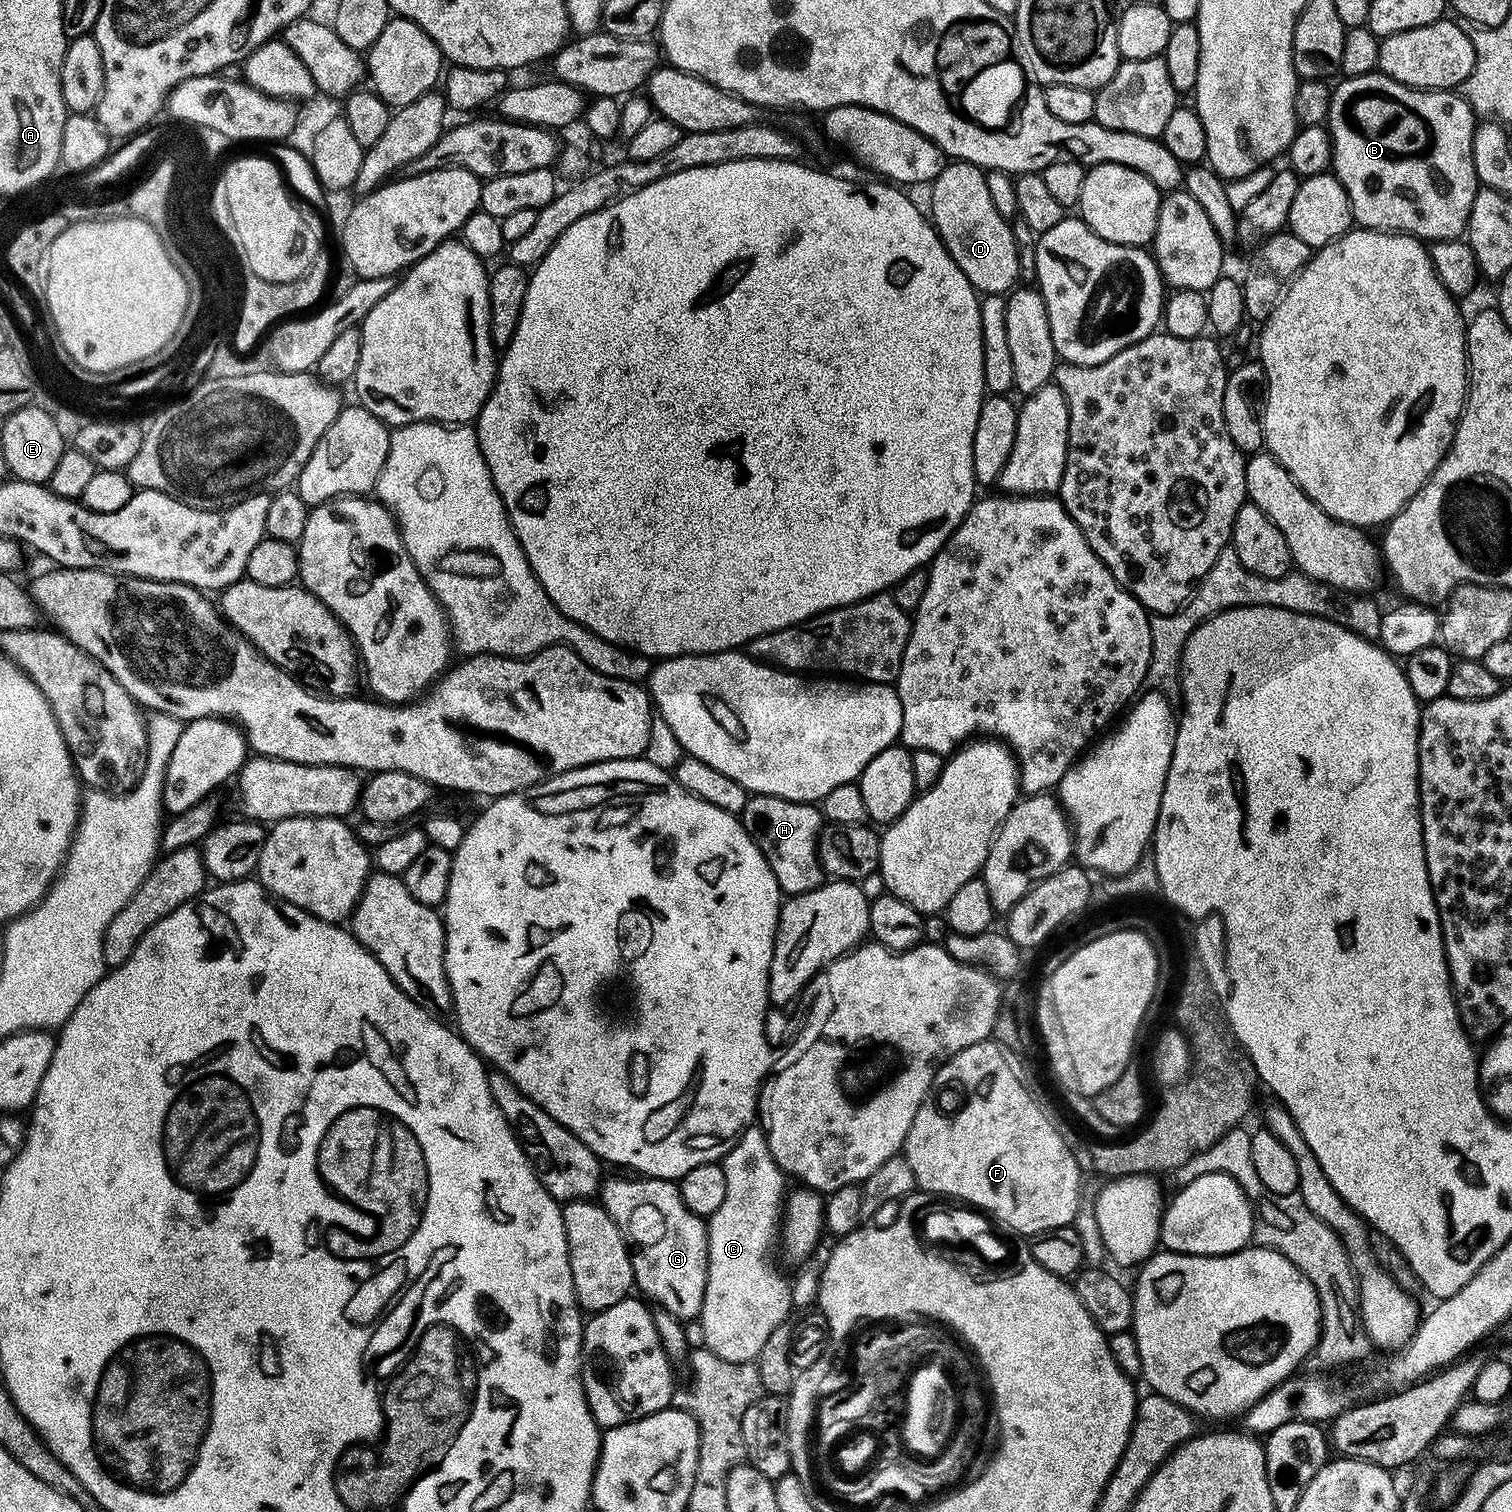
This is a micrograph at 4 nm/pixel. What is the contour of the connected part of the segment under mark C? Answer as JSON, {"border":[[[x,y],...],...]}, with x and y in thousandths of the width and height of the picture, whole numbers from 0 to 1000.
{"border":[[[495,745],[487,752],[478,772],[480,776],[480,792],[478,792],[478,798],[468,808],[468,847],[462,874],[466,880],[466,892],[480,901],[493,901],[501,899],[509,882],[522,872],[521,867],[525,865],[522,845],[511,837],[511,820],[512,823],[515,817],[515,808],[520,793],[520,778],[512,769],[508,751],[502,745]]]}

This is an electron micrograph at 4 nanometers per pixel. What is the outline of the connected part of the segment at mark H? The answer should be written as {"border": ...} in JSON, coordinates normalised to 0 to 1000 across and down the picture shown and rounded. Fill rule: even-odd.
{"border":[[[495,526],[491,538],[492,548],[499,554],[507,567],[517,591],[527,593],[546,584],[546,577],[540,564],[540,557],[544,550],[544,537],[539,531],[528,532],[514,526]]]}

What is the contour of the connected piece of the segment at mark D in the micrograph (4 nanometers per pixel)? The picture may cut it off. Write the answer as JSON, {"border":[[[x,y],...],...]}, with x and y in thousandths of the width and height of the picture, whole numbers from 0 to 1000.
{"border":[[[638,106],[625,108],[624,112],[620,115],[619,118],[615,122],[616,126],[616,140],[615,145],[617,151],[624,161],[624,165],[631,171],[634,179],[639,181],[642,189],[646,194],[660,196],[667,194],[673,190],[672,185],[675,183],[675,169],[672,167],[672,156],[669,154],[668,149],[664,146],[663,141],[659,138],[659,132],[651,120],[651,112],[640,108]]]}

